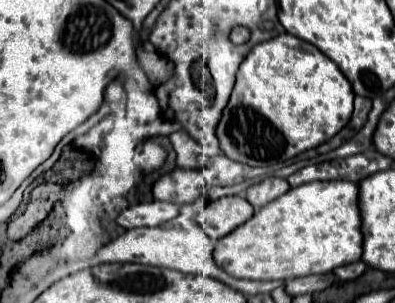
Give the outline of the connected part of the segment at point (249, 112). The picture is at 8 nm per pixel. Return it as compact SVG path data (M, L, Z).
M279 34L257 44L239 66L233 94L223 108L215 136L219 138L221 152L227 158L249 166L273 166L333 138L349 122L353 98L355 94L349 80L343 76L339 66L319 52L319 48L293 34Z

